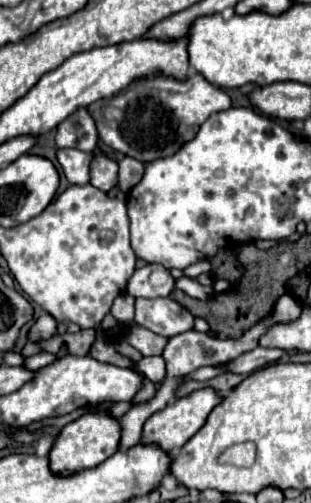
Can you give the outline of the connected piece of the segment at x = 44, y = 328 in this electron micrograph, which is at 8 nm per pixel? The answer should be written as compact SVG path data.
M42 314L40 318L34 320L34 324L30 326L28 338L32 342L40 342L40 340L48 340L52 336L58 334L58 320L52 314Z

